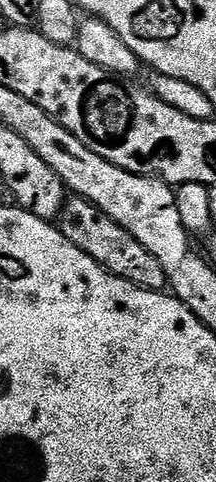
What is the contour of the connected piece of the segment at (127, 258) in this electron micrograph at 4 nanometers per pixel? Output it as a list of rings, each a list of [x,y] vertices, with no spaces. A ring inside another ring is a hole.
[[[76,197],[66,198],[56,217],[55,225],[64,233],[67,241],[71,241],[71,245],[83,249],[87,257],[103,265],[103,269],[107,269],[112,275],[123,277],[148,291],[166,290],[163,265],[159,265],[159,261],[155,261],[155,257],[151,257],[151,253],[147,253],[147,249],[143,249],[143,245],[139,245],[139,241],[135,241],[135,237],[131,237],[127,229],[111,221],[111,217],[107,217],[107,213],[103,213],[103,209],[93,203]]]

